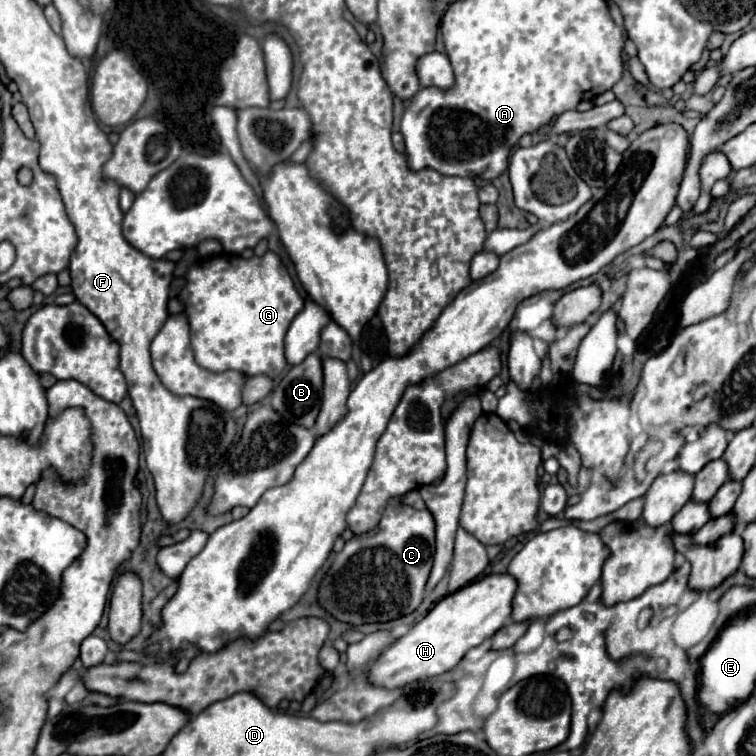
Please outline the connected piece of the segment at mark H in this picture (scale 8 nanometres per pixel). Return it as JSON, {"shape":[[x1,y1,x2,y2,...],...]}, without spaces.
{"shape":[[488,574,480,580,474,580,470,582,468,586,456,590,454,594,448,594,446,598,442,598,430,612,424,620,420,620,416,626,410,628,410,632,402,638,398,638,370,668,370,682,376,684,376,686,384,686,384,688,400,688,400,686,406,686,408,682,414,682,414,680,424,680,424,678,430,678,430,676,438,676,438,674,444,674,448,672,450,668,454,668,462,658,464,654,482,644,486,638,492,638,512,616,512,600,514,600,514,594,516,594,516,588,518,588,518,582,514,576,510,574]]}

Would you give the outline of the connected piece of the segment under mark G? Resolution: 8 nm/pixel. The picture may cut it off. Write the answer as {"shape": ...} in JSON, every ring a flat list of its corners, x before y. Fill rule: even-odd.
{"shape":[[266,252,262,258,252,256,250,260,242,256,212,256,200,260,186,274,186,286,180,292,180,298,186,304,186,316,190,322,190,340,196,362,212,372,238,370,246,376,268,374,278,378,286,366,284,354,284,338,294,320,294,316,304,308,304,298,296,292,294,282,284,268,282,260,274,252]]}

